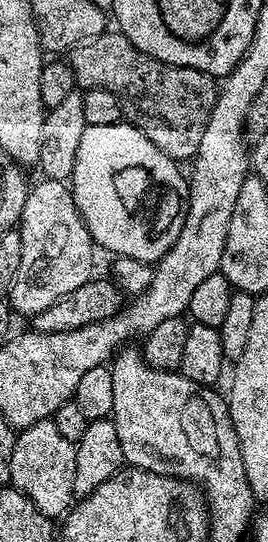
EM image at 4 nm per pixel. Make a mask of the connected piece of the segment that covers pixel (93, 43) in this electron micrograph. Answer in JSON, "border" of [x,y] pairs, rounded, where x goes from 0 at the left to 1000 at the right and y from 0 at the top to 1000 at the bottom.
{"border":[[[399,55],[325,77],[284,81],[276,89],[257,90],[250,113],[276,131],[284,153],[306,164],[414,166],[414,173],[444,181],[455,216],[504,231],[522,244],[549,247],[549,255],[563,255],[563,262],[578,262],[578,269],[593,269],[608,284],[664,299],[716,297],[735,286],[743,262],[757,262],[757,240],[772,240],[787,203],[810,186],[817,155],[799,142],[743,129],[612,118],[604,111],[586,111],[575,103],[552,103],[534,92],[519,92],[448,55]]]}

